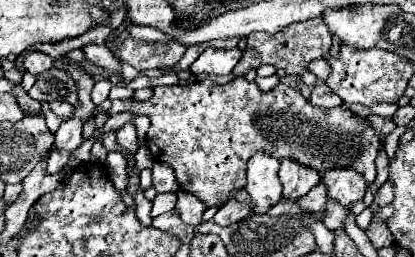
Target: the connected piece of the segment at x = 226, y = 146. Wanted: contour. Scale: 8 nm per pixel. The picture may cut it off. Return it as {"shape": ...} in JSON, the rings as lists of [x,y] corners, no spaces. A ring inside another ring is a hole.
{"shape":[[[243,76],[225,86],[215,84],[209,78],[185,86],[157,86],[151,100],[147,102],[113,100],[107,116],[119,114],[119,110],[131,110],[135,114],[147,114],[151,118],[151,128],[147,132],[147,148],[151,152],[151,158],[173,166],[179,186],[185,192],[197,196],[207,208],[221,208],[227,200],[231,200],[231,192],[245,188],[247,162],[257,152],[267,152],[277,160],[293,158],[295,162],[317,172],[331,168],[353,168],[365,178],[367,184],[371,184],[375,178],[375,158],[383,146],[381,136],[375,132],[367,118],[361,118],[341,106],[321,110],[287,84],[277,84],[273,90],[261,92],[255,82],[247,82]]]}

